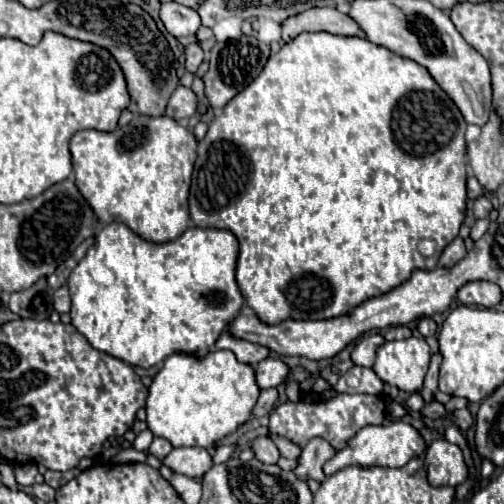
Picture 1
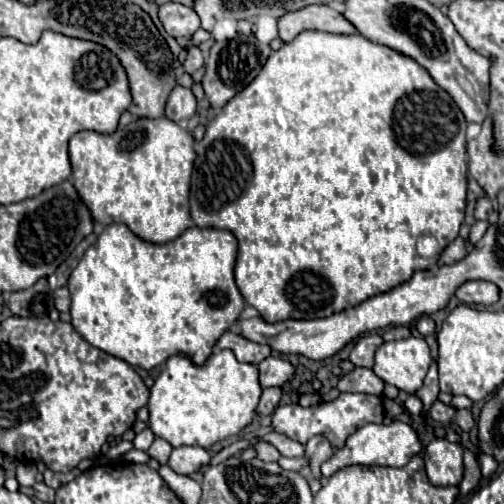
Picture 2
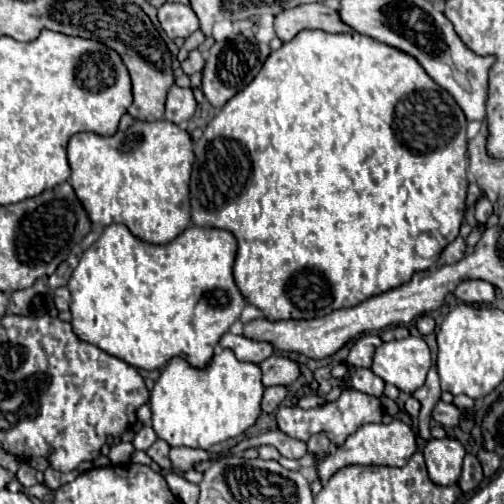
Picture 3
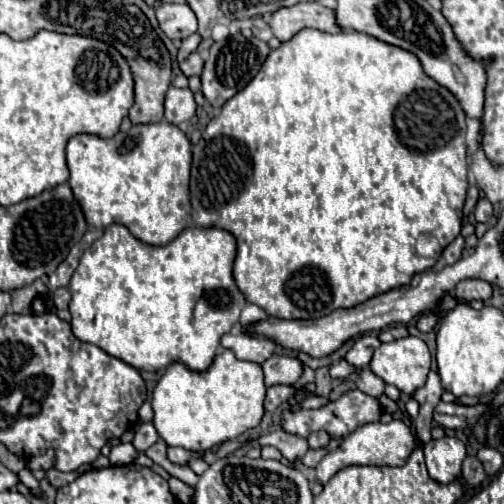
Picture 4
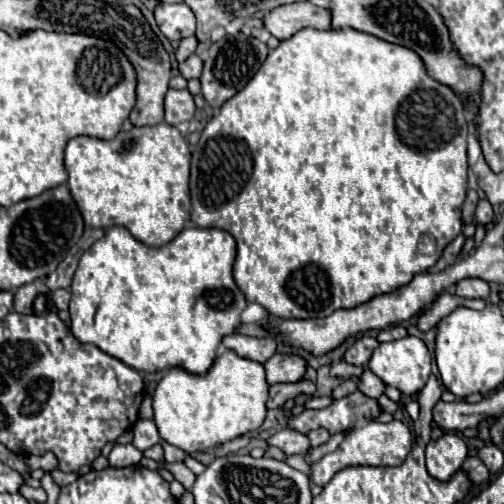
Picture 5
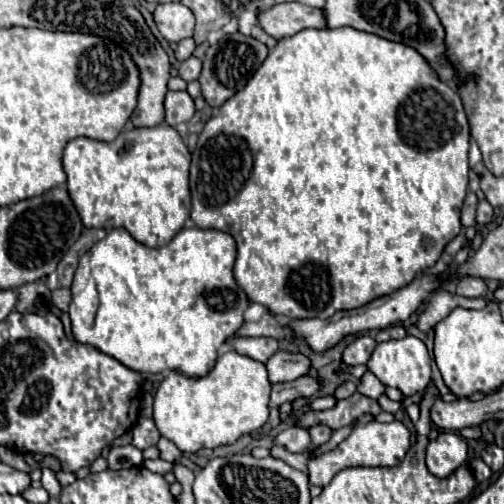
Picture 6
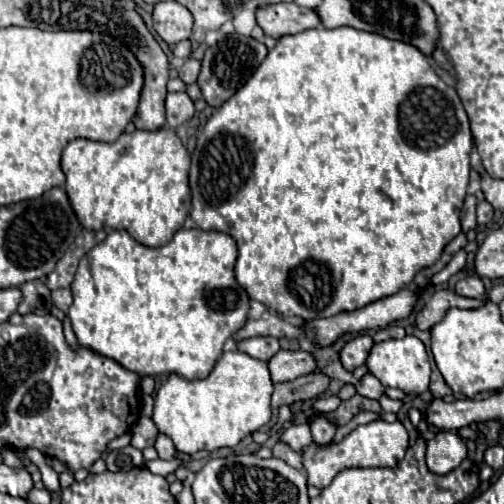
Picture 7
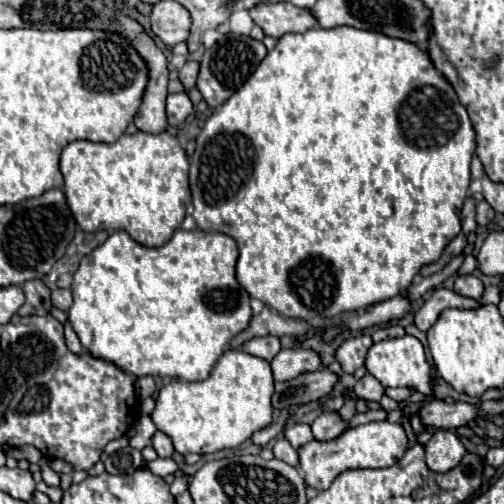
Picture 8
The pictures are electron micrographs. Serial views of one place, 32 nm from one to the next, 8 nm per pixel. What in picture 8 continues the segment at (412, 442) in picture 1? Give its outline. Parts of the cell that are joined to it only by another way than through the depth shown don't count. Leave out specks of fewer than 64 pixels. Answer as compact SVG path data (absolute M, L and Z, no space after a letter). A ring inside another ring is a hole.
M368 422L364 426L356 426L348 432L344 432L340 438L334 438L330 442L318 442L312 440L306 446L298 450L300 454L300 472L304 474L304 480L308 486L316 490L326 490L332 480L350 468L386 468L394 466L406 452L408 438L400 422Z

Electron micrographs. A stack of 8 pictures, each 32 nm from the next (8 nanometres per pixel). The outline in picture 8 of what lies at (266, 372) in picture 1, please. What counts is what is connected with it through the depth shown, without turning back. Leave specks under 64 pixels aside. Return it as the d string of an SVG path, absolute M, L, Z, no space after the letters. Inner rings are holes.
M296 348L296 350L280 350L272 362L272 376L276 382L284 382L284 380L292 380L300 374L306 372L314 372L322 368L322 360L316 352L312 350L304 350L304 348Z

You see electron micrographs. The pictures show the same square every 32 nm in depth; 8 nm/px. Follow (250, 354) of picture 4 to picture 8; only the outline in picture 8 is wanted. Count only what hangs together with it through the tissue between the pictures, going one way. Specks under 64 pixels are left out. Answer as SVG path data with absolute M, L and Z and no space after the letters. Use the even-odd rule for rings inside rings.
M264 336L264 338L252 338L248 342L242 344L242 350L252 354L252 356L258 356L262 360L272 360L278 352L280 352L280 340L276 336Z

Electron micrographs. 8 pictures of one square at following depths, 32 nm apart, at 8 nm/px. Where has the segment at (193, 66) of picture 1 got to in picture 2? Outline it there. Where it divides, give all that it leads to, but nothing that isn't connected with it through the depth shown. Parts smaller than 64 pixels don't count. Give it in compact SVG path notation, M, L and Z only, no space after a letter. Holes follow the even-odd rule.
M190 46L190 48L188 48L188 58L186 58L186 62L184 62L184 70L186 70L188 74L194 74L202 64L204 64L202 50L200 50L198 46Z

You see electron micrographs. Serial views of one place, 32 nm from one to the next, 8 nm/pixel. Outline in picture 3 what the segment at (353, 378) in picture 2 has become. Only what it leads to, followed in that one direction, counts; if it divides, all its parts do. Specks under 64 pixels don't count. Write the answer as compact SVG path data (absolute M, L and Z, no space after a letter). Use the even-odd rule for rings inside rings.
M356 368L348 378L340 382L342 390L358 390L370 396L382 396L384 380L380 380L370 368Z

